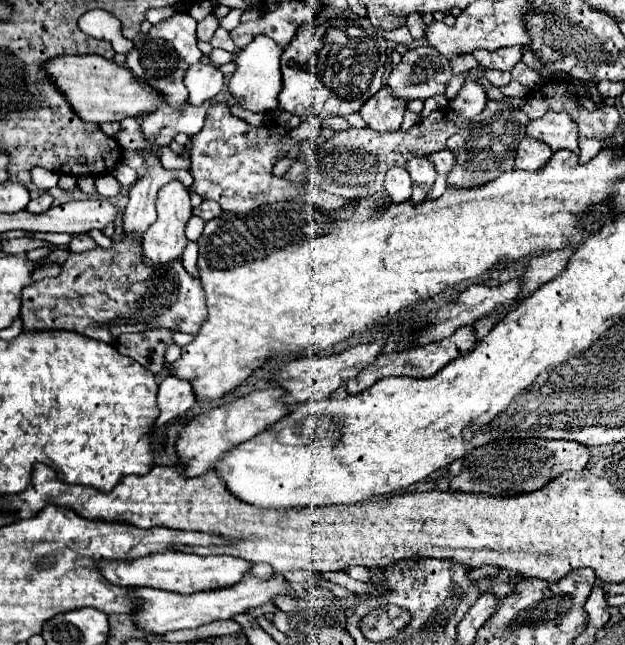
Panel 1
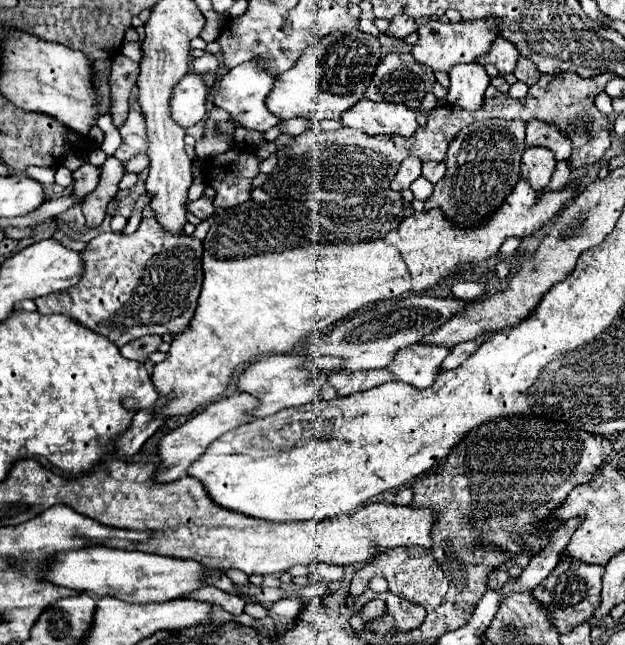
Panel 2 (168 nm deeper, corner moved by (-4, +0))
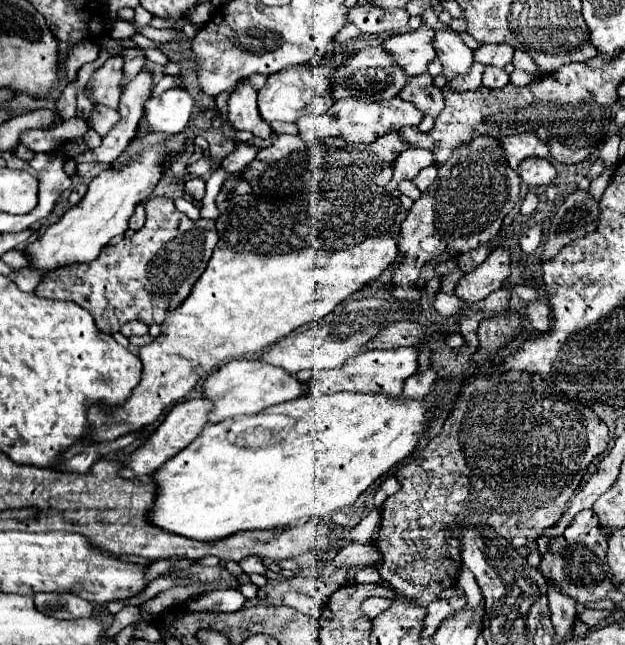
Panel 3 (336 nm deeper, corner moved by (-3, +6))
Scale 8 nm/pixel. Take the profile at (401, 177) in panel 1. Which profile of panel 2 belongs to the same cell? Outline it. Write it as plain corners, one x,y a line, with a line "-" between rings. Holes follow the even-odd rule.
407,158
405,162
401,162
401,168
391,182
391,190
401,192
401,190
409,188
409,184
421,176
421,164
423,162
417,158

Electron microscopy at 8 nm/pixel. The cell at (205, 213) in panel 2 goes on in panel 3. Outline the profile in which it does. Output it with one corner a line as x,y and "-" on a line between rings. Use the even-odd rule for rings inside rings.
192,178
192,180
184,182
184,190
186,190
194,200
202,200
202,198
204,198
204,180
202,180
202,178

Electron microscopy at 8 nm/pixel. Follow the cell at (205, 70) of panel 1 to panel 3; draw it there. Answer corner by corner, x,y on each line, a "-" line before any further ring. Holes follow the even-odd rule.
170,88
158,98
150,98
146,104
150,132
176,134
188,126
194,112
194,98
188,88

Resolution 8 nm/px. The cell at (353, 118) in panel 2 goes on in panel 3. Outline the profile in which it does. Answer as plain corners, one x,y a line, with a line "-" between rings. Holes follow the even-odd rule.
400,96
392,100
380,100
380,102
350,98
350,100
336,100
326,114
300,118
296,124
300,126
300,134
308,142
316,142
326,136
342,136
342,138
348,138
350,142
374,142
374,138
388,134
392,130
400,130
404,126
418,126
422,116
424,114
416,106
412,106
412,102
406,102

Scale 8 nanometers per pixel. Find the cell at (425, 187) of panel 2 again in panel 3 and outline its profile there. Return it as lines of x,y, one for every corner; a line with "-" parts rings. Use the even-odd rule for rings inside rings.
404,180
404,182
400,182
398,190
400,190
402,194
406,194
408,198
412,198
412,200
418,200
418,198
422,196
422,192
418,190
418,186
416,186
412,180

